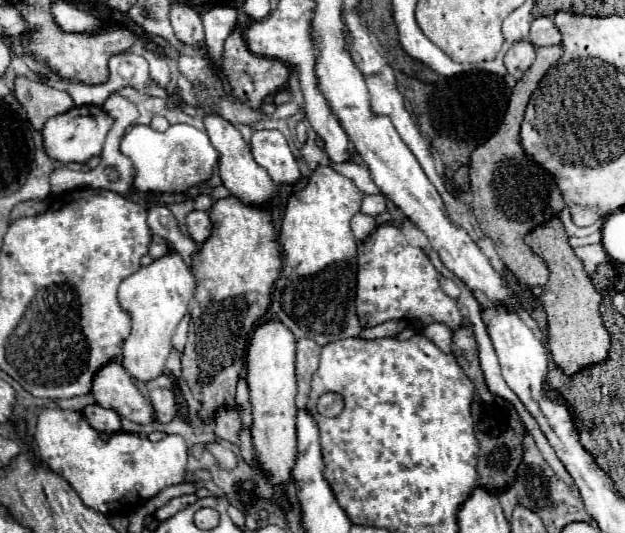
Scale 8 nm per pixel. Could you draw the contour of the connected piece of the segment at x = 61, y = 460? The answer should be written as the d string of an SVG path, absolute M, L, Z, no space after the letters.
M61 408L43 410L37 420L35 446L39 460L65 478L85 506L101 514L109 514L111 502L113 514L123 514L127 510L127 500L131 512L137 500L149 500L163 488L185 480L187 444L181 436L165 436L159 442L151 442L137 434L117 432L103 438L79 412Z

